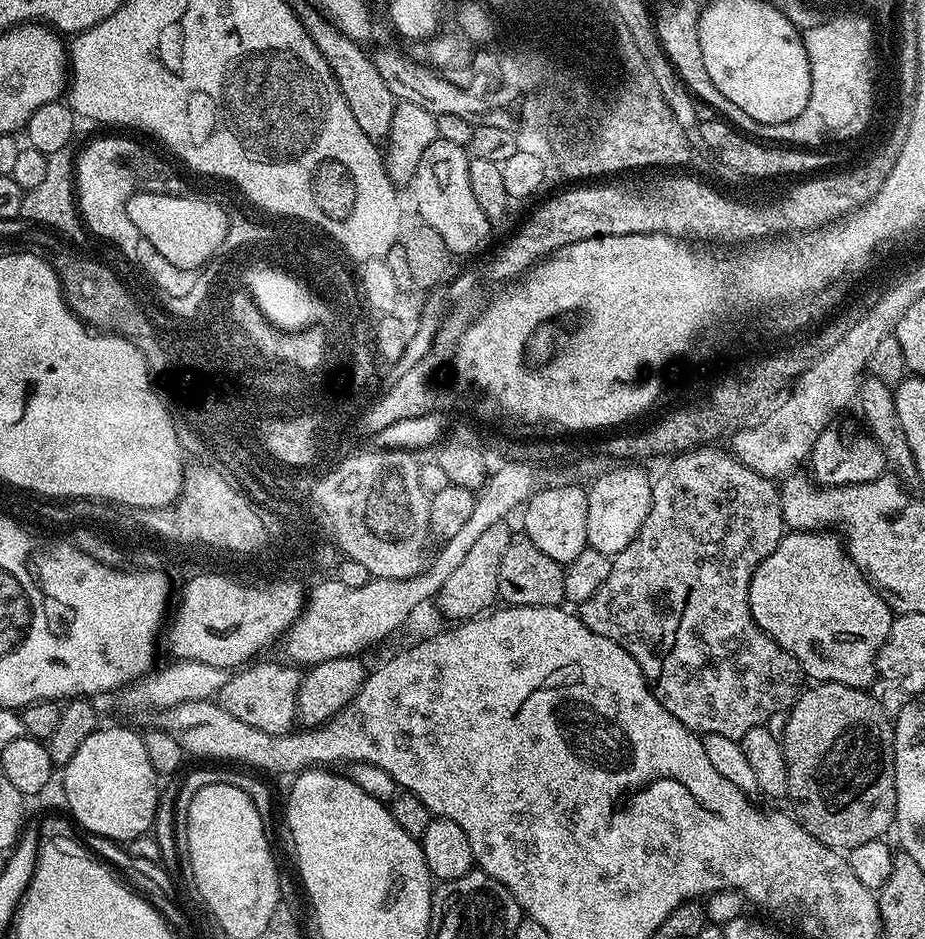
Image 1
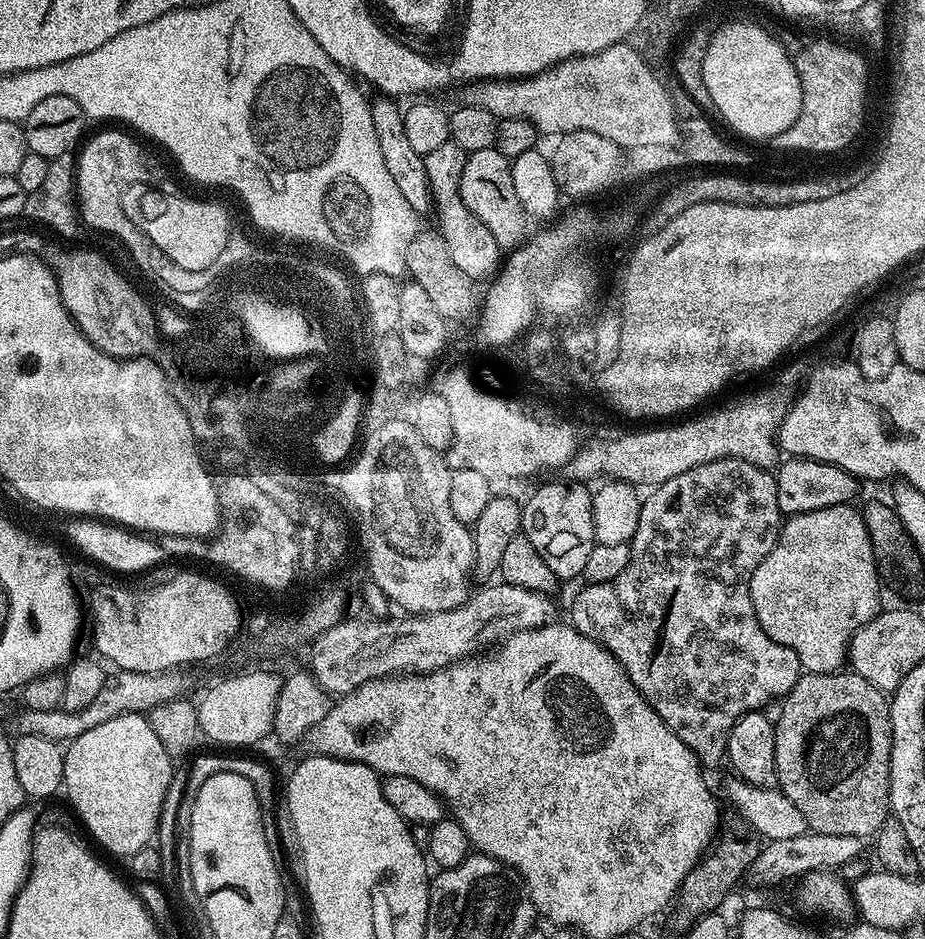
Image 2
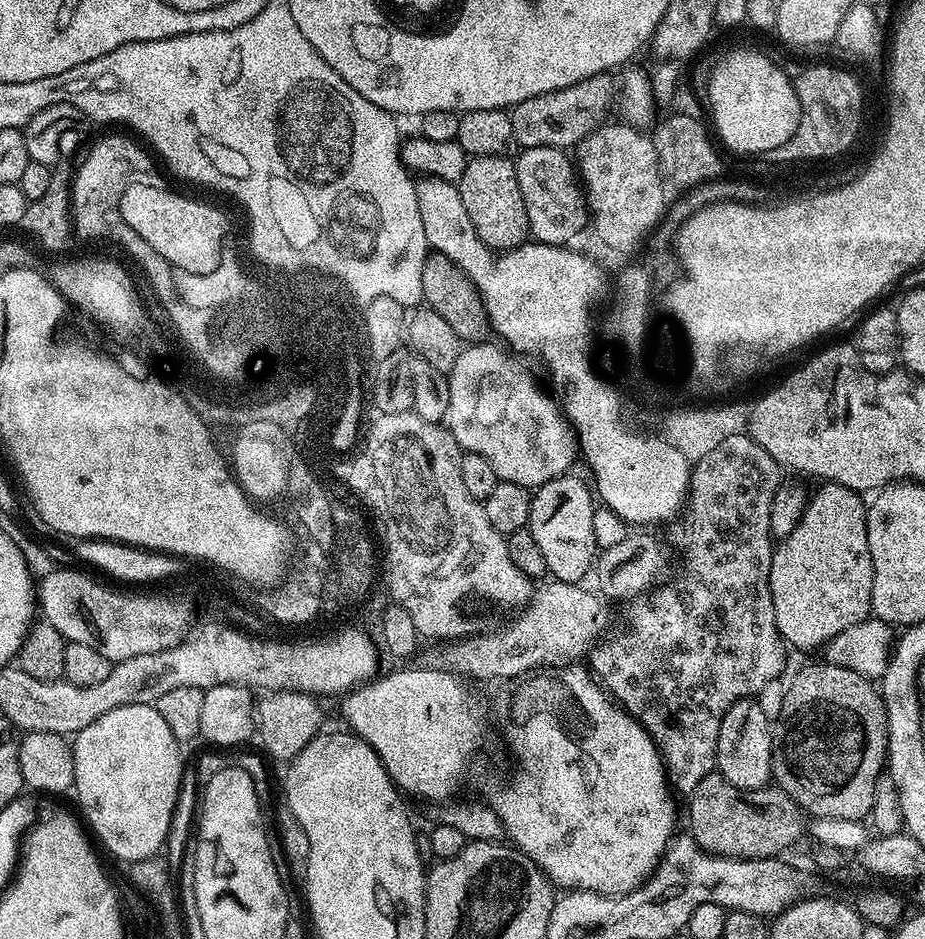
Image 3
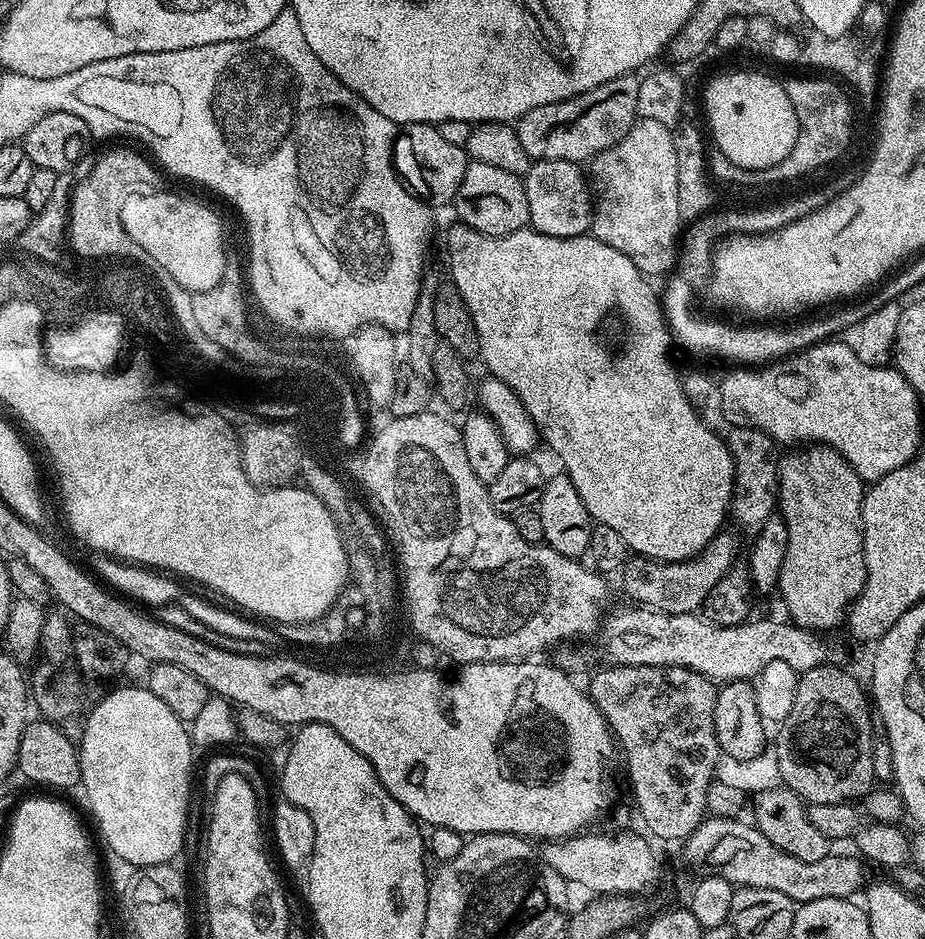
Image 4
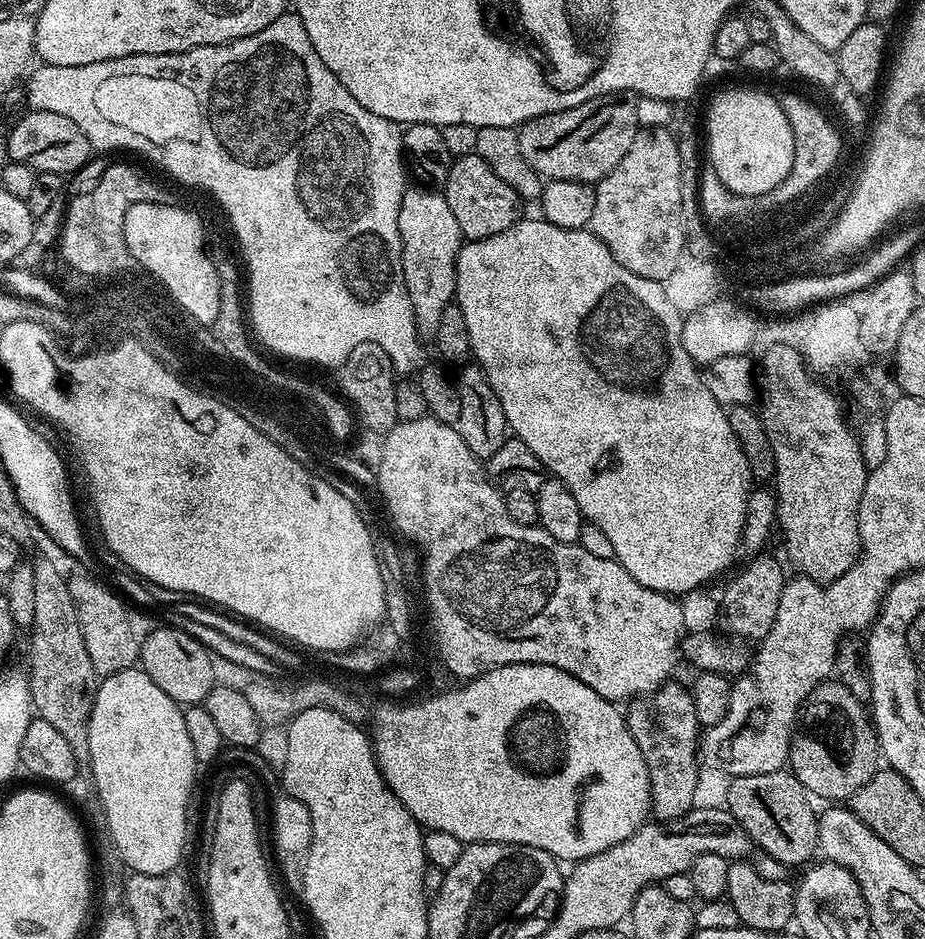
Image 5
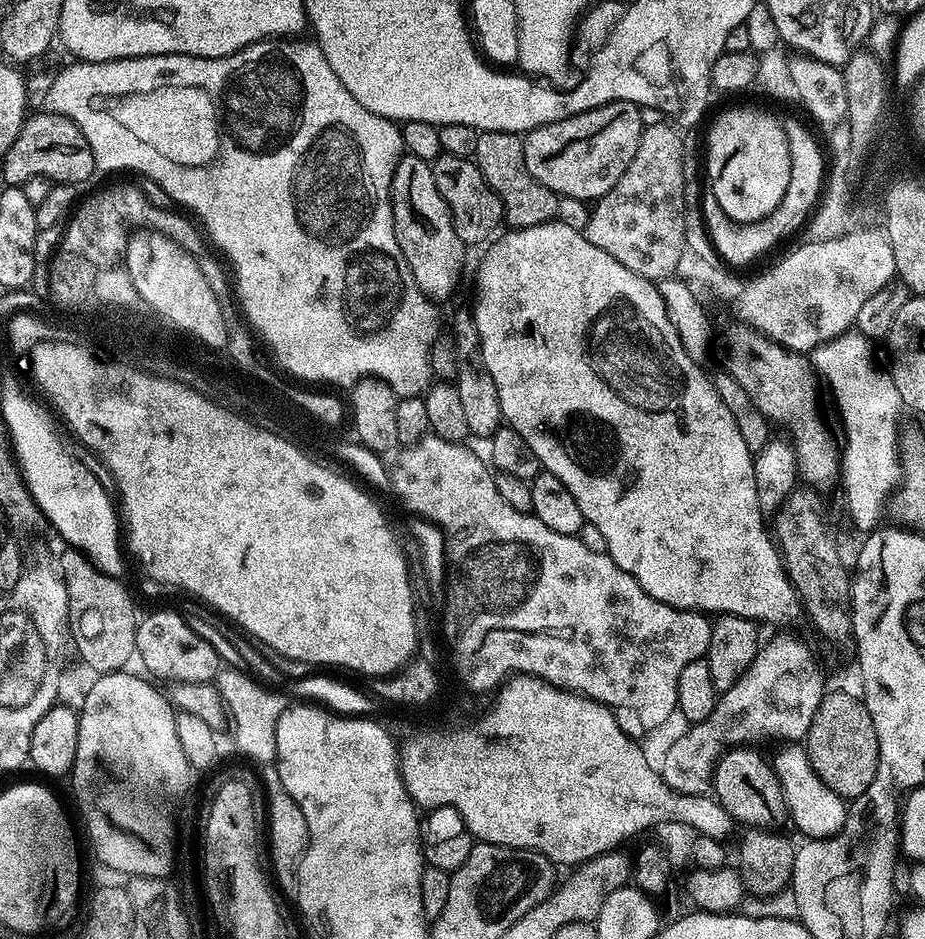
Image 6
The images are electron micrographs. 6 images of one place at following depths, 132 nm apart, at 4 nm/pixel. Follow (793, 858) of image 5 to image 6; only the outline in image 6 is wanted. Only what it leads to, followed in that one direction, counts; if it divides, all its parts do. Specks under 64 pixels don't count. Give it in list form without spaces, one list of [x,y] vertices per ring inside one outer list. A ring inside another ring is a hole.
[[[741,746],[724,754],[713,772],[712,792],[733,821],[742,822],[745,827],[776,830],[787,823],[790,813],[780,779],[771,763],[763,761],[754,748]]]

